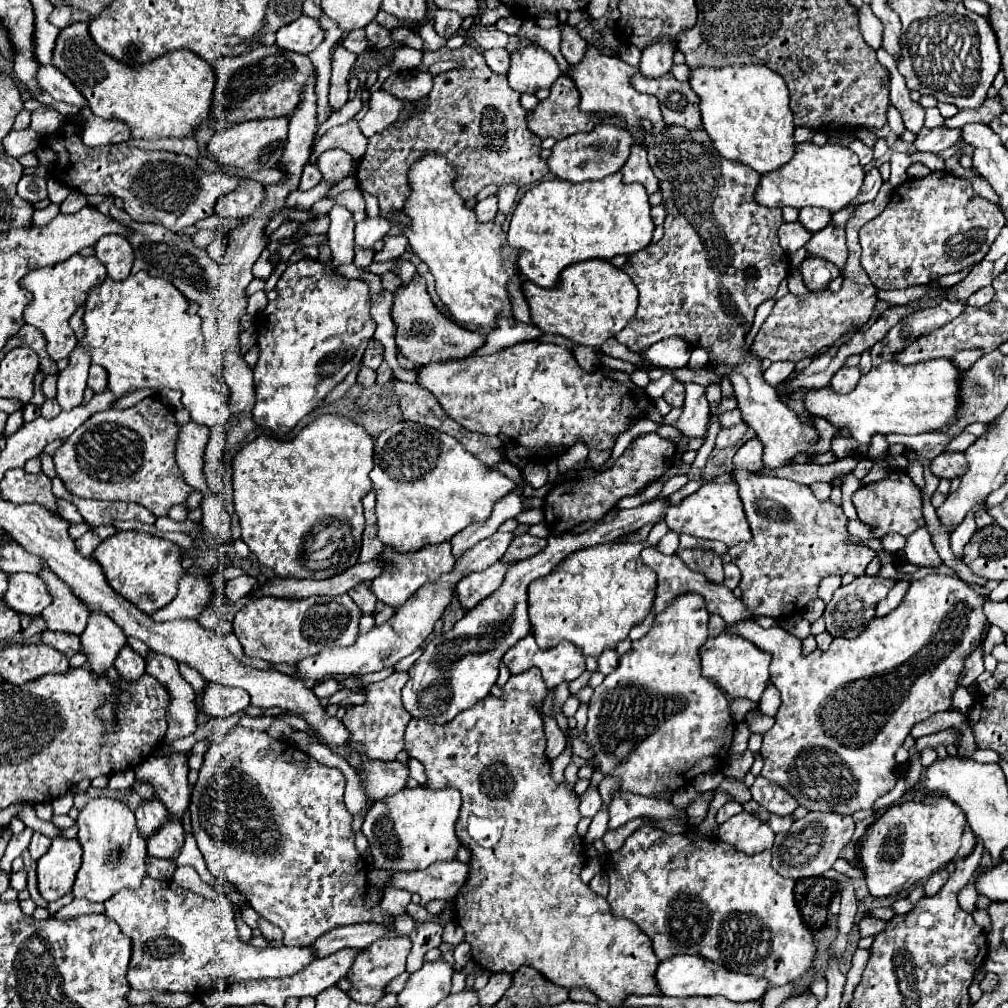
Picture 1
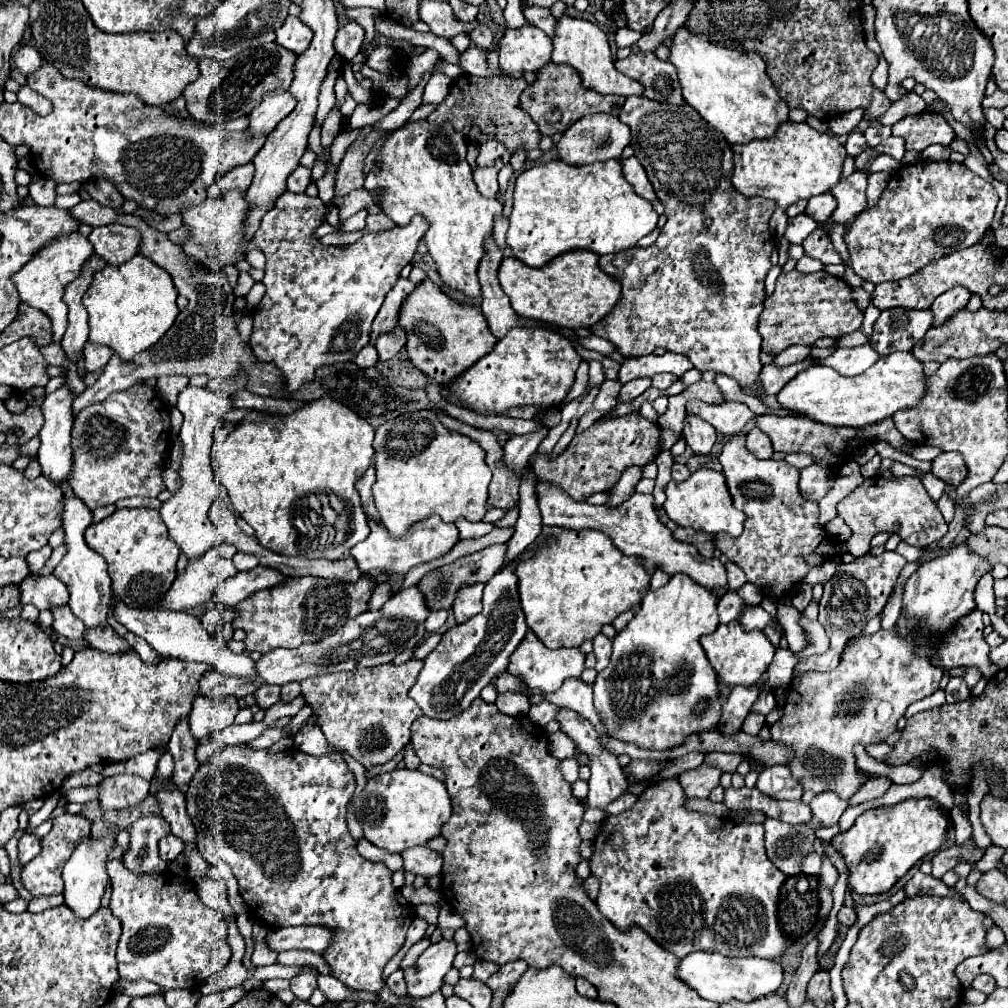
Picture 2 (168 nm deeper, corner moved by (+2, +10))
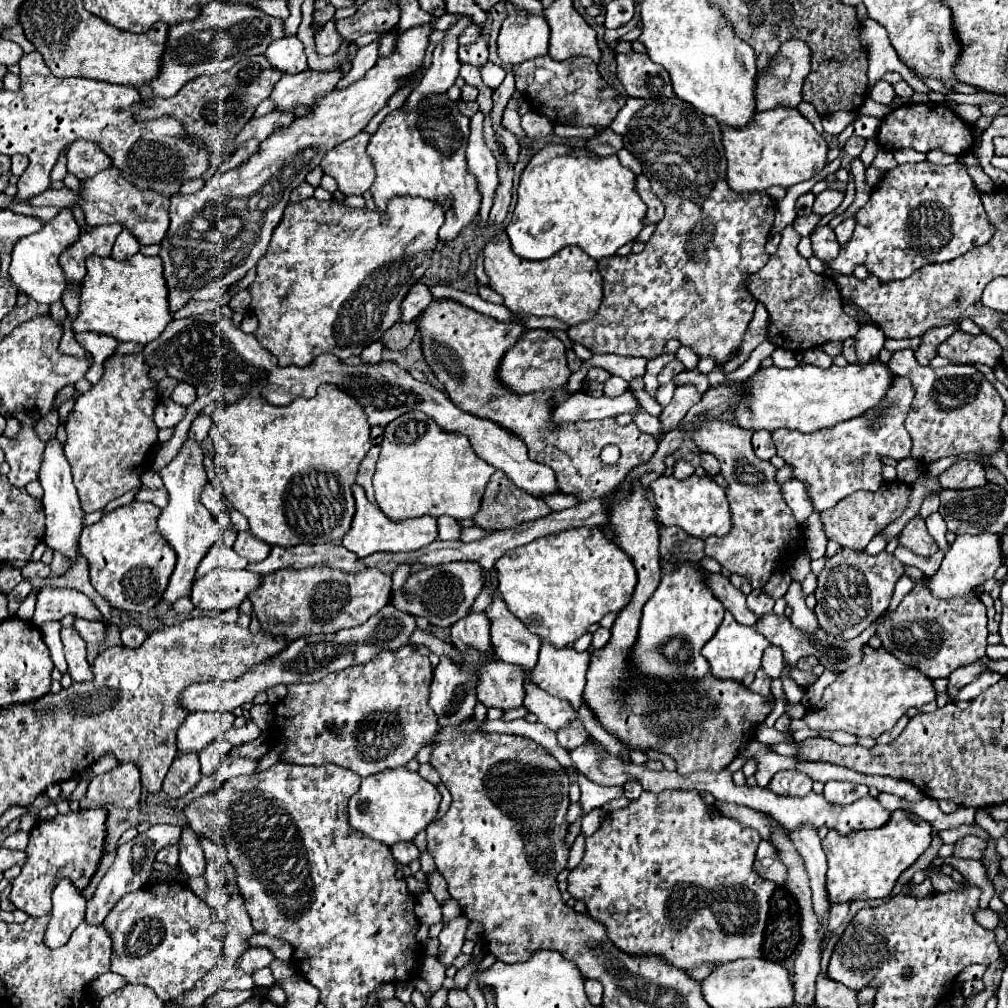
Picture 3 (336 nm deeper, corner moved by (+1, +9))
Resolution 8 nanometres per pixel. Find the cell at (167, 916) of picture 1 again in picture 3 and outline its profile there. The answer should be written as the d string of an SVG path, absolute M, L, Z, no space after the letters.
M177 880L151 882L137 892L125 894L107 914L105 928L113 938L111 970L121 974L129 984L149 986L165 1002L191 990L223 956L225 922L217 918L215 910L205 900L197 898L189 888L181 888Z

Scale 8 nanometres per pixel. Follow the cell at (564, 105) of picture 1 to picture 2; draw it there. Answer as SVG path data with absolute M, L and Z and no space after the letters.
M548 63L548 67L542 67L536 73L536 81L532 85L526 85L526 89L520 95L522 109L532 117L532 121L538 125L542 135L564 133L572 123L576 123L578 119L590 113L618 115L620 103L624 105L624 101L626 97L620 95L600 95L594 89L586 89L574 67L556 65L556 63Z

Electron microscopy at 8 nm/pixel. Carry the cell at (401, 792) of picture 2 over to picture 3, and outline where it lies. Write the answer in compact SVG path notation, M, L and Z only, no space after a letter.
M399 766L361 780L361 788L349 800L349 824L385 846L411 842L437 816L439 802L441 794L431 782L421 778L417 772L409 772L405 766Z

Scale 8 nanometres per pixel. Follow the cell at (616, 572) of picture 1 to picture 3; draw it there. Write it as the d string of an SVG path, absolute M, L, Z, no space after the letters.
M569 528L557 534L549 534L537 538L521 548L513 548L505 552L495 562L495 570L499 572L499 592L507 602L507 608L513 616L517 616L529 632L537 634L545 642L551 642L555 648L565 648L581 638L591 624L597 624L609 612L621 612L637 586L637 574L629 556L611 540L605 538L603 530L593 528Z

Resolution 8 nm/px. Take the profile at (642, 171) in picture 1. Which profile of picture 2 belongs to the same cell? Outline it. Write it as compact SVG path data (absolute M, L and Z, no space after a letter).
M630 157L626 161L622 161L622 167L624 167L624 179L634 187L634 191L646 199L646 201L654 201L656 199L656 193L642 169L642 165L638 163L636 157Z

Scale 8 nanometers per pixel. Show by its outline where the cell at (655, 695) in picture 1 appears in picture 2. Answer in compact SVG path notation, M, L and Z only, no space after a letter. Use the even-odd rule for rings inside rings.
M676 573L658 591L648 591L634 613L634 619L614 637L614 649L610 665L598 673L594 681L594 705L604 727L620 741L636 743L646 749L672 749L682 743L684 737L696 731L714 729L720 721L718 681L704 649L700 647L702 633L712 633L718 627L716 613L718 599L708 589L692 583L684 573ZM700 699L708 699L708 709L702 715L694 715L694 707Z

